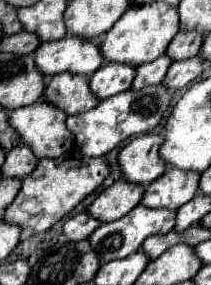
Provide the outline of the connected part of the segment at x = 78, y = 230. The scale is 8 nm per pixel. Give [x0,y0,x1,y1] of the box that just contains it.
[63,212,101,242]

